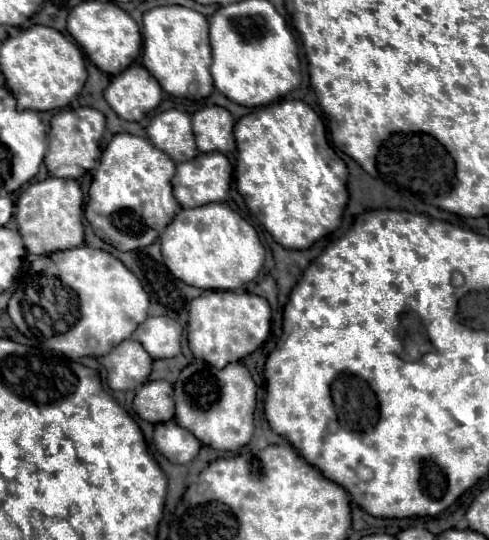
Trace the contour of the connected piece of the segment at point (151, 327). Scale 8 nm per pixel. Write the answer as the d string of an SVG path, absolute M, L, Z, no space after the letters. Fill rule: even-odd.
M161 315L161 317L149 317L145 323L141 323L133 339L143 343L145 351L153 359L167 359L179 353L181 333L183 327L175 319Z

